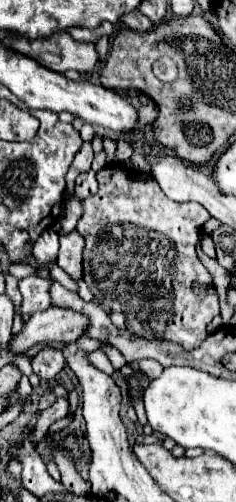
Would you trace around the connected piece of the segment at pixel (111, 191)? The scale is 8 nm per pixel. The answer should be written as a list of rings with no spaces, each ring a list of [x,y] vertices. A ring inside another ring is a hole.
[[[116,163],[106,165],[98,175],[100,189],[96,195],[82,201],[82,217],[78,221],[78,231],[84,237],[84,281],[88,283],[94,299],[110,309],[126,315],[126,325],[138,337],[146,339],[168,339],[182,345],[186,351],[200,347],[208,337],[206,325],[220,313],[218,295],[212,291],[206,297],[198,297],[192,291],[192,283],[200,281],[204,285],[212,283],[212,275],[202,265],[196,243],[202,225],[210,219],[208,211],[200,203],[176,203],[168,199],[156,181],[144,181],[138,177],[128,177],[128,171]]]

